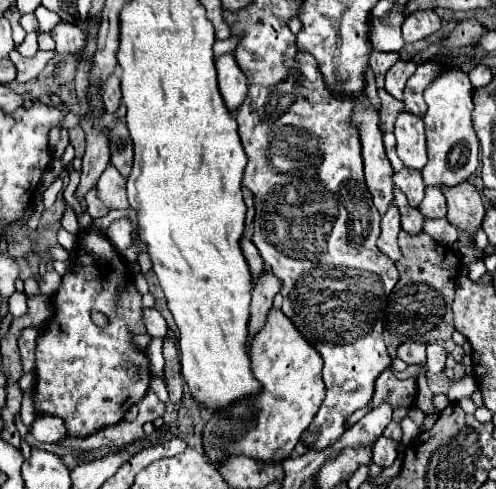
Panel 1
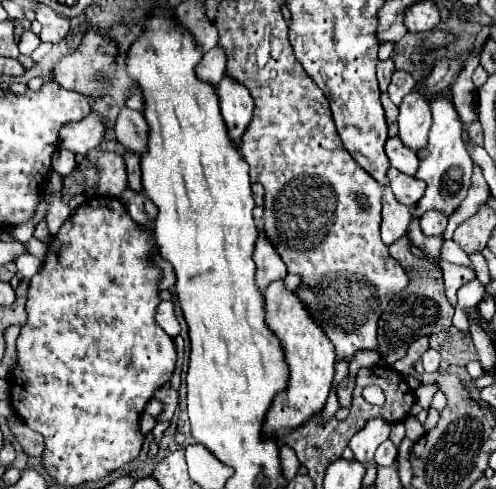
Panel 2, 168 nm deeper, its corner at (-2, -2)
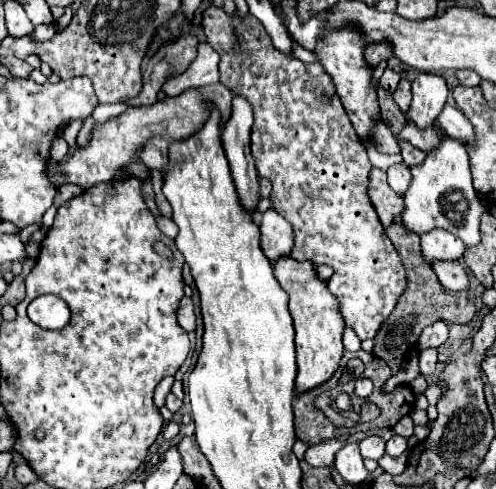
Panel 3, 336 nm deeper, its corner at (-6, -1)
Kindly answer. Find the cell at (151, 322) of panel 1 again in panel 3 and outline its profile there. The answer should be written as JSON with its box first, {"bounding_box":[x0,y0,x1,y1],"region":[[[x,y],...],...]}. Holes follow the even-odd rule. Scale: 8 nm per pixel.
{"bounding_box":[176,297,196,333],"region":[[[184,297],[184,299],[180,301],[180,307],[178,307],[178,311],[176,311],[176,319],[178,319],[178,325],[180,325],[186,333],[190,333],[190,331],[196,329],[196,315],[194,315],[194,307],[192,307],[190,297]]]}

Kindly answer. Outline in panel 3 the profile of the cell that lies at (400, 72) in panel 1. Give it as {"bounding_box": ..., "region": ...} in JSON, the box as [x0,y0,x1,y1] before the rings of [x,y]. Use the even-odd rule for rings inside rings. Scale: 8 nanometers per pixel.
{"bounding_box":[394,79,412,113],"region":[[[400,79],[400,85],[394,91],[394,101],[398,103],[398,107],[406,113],[412,101],[412,93],[410,93],[410,81],[408,79]]]}

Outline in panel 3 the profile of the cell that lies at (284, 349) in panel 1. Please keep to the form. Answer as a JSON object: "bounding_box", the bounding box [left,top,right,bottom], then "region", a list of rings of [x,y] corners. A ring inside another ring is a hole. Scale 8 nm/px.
{"bounding_box":[274,257,344,393],"region":[[[282,257],[274,263],[274,275],[280,287],[288,293],[288,309],[294,321],[296,331],[296,363],[298,363],[298,377],[296,377],[296,391],[306,393],[314,387],[326,383],[338,369],[340,359],[344,355],[342,347],[342,331],[344,321],[338,313],[338,301],[328,291],[326,283],[316,277],[316,271],[310,261],[294,261],[292,257]]]}

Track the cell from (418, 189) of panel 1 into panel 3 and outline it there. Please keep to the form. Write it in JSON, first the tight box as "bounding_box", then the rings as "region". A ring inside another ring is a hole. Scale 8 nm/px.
{"bounding_box":[388,165,410,195],"region":[[[392,165],[388,169],[388,185],[398,193],[398,195],[404,195],[408,191],[408,185],[410,185],[410,171],[406,165]]]}

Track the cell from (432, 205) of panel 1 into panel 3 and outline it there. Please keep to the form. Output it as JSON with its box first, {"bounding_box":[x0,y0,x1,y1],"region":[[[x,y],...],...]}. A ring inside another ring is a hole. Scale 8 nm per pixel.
{"bounding_box":[420,229,464,263],"region":[[[434,229],[432,233],[420,235],[422,253],[428,263],[434,259],[460,259],[464,253],[464,243],[458,237],[452,237],[452,233],[444,233],[444,229]]]}

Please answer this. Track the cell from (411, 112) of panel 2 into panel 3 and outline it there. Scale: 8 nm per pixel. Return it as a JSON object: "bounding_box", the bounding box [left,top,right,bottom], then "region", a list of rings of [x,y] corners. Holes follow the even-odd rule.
{"bounding_box":[406,73,448,129],"region":[[[420,73],[412,81],[412,103],[406,113],[406,119],[412,121],[418,129],[426,129],[440,115],[446,97],[448,87],[440,75]]]}

